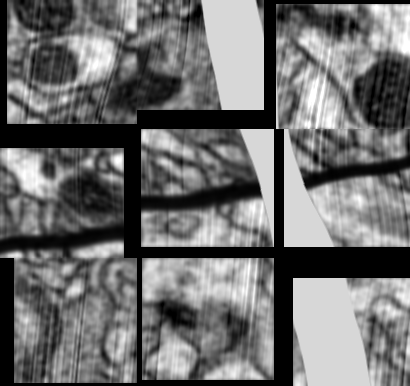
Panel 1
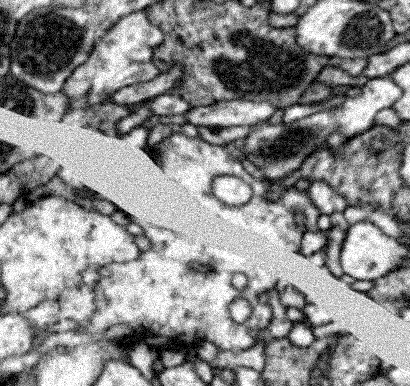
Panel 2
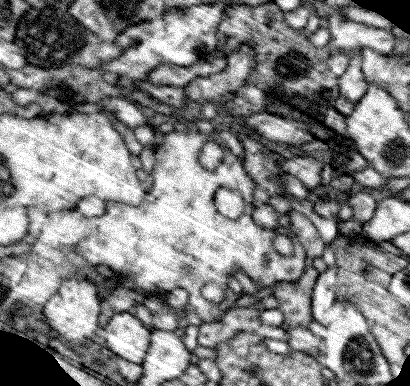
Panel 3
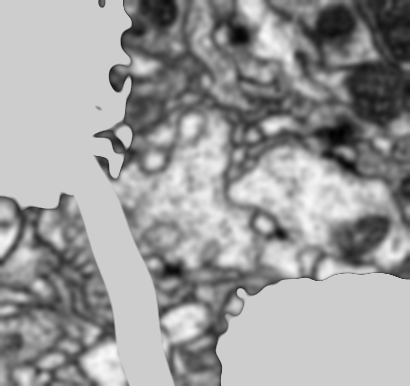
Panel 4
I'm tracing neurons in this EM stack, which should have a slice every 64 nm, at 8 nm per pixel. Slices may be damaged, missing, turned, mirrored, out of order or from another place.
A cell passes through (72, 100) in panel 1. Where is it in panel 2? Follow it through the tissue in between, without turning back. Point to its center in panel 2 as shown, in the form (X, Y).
(355, 66)

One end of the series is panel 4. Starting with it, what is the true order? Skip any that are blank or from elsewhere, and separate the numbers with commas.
4, 3, 2, 1

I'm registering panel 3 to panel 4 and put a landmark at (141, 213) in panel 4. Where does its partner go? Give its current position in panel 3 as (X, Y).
(215, 258)

